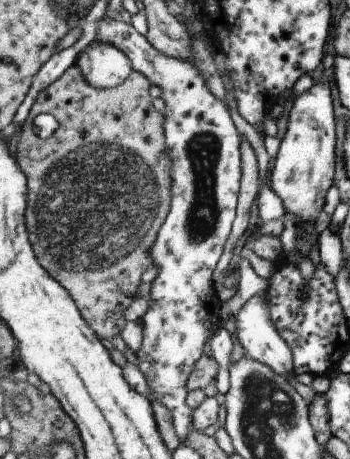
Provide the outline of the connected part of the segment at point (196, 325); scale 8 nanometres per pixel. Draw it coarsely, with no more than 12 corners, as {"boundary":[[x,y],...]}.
{"boundary":[[99,22],[161,89],[172,201],[141,317],[147,399],[193,430],[242,135],[191,61]]}

